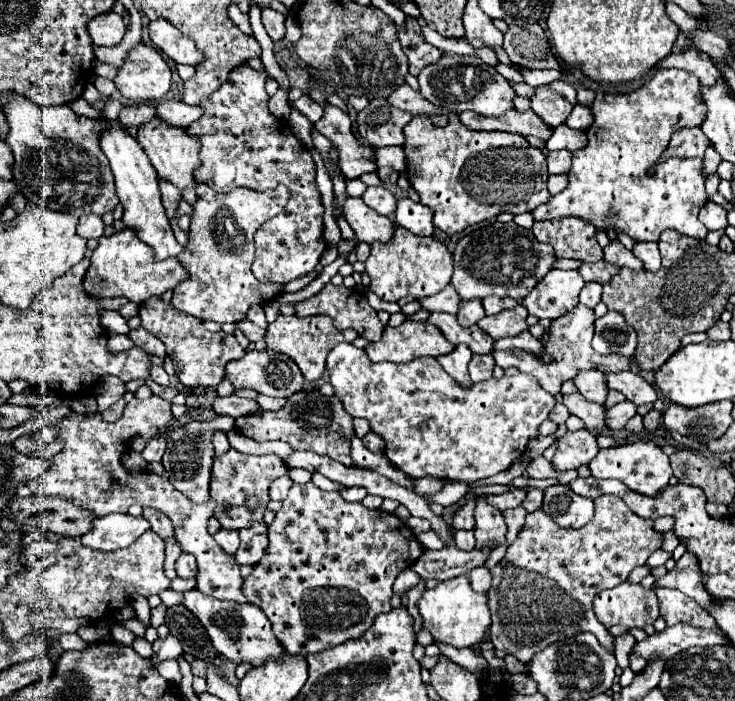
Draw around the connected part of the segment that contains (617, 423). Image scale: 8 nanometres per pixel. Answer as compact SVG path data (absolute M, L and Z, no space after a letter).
M623 401L623 403L617 403L613 407L609 407L605 411L605 417L607 417L607 425L609 429L617 431L617 429L623 429L625 423L635 415L635 405L631 401Z

